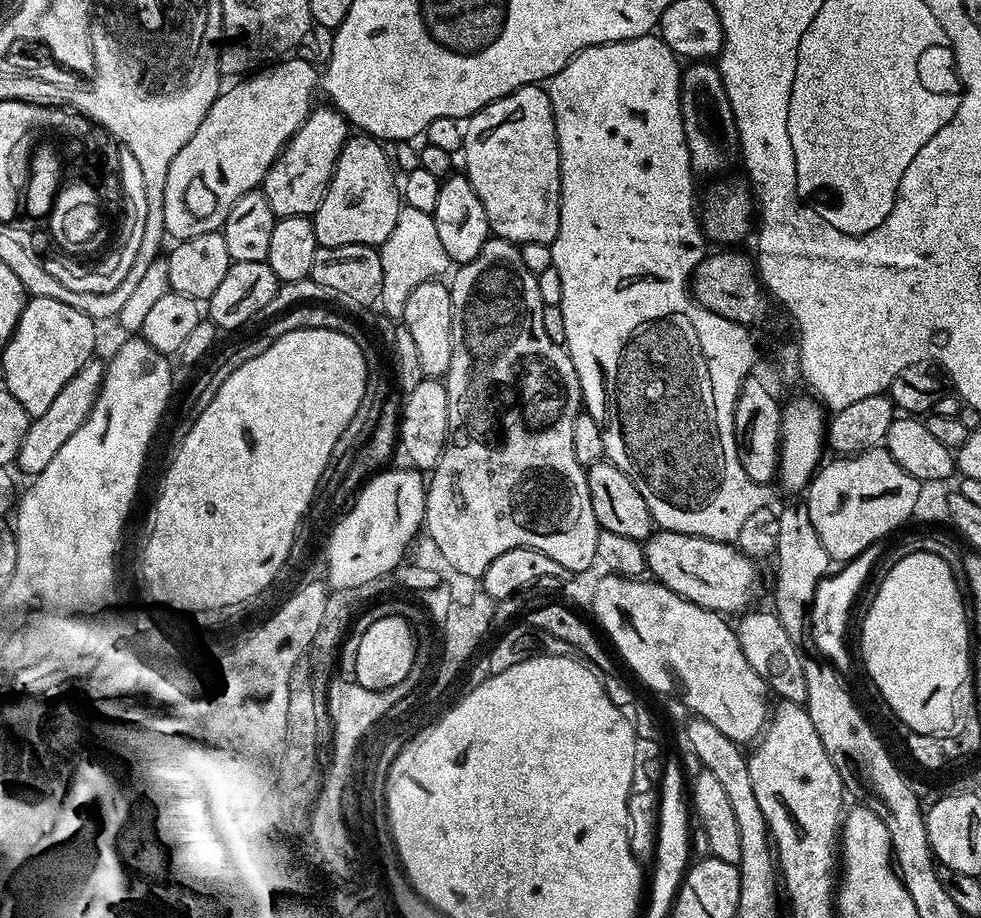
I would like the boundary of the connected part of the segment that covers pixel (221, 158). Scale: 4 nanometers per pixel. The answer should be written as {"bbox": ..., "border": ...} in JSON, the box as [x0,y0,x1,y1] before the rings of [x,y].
{"bbox":[162,58,312,241],"border":[[[284,58],[247,78],[241,79],[233,88],[225,87],[210,106],[194,136],[178,154],[174,155],[166,174],[166,188],[162,198],[164,231],[173,241],[189,240],[198,234],[206,234],[223,229],[230,206],[242,198],[242,194],[257,191],[264,183],[264,175],[280,157],[280,151],[288,144],[288,139],[302,126],[310,111],[312,68],[304,60]]]}

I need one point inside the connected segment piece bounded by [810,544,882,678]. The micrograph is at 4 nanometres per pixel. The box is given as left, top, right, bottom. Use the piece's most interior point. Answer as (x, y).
(836, 641)

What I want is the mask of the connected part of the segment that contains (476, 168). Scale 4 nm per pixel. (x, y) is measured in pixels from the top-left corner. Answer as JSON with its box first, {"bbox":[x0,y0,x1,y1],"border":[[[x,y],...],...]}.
{"bbox":[463,84,560,245],"border":[[[528,84],[514,90],[509,96],[498,98],[467,117],[463,129],[463,171],[486,210],[491,235],[501,236],[511,244],[538,242],[551,245],[560,225],[560,147],[547,91],[540,84]]]}

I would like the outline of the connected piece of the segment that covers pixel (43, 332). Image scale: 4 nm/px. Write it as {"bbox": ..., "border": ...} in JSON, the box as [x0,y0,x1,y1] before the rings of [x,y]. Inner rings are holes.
{"bbox":[2,296,97,418],"border":[[[32,296],[25,303],[18,326],[14,334],[8,339],[8,344],[2,349],[4,356],[4,384],[3,387],[18,402],[22,402],[22,410],[30,418],[35,418],[43,414],[54,402],[54,397],[58,395],[58,390],[82,370],[86,361],[93,359],[96,348],[96,328],[97,321],[93,320],[82,310],[76,310],[72,306],[66,306],[66,302],[58,302],[54,298],[45,296]]]}

